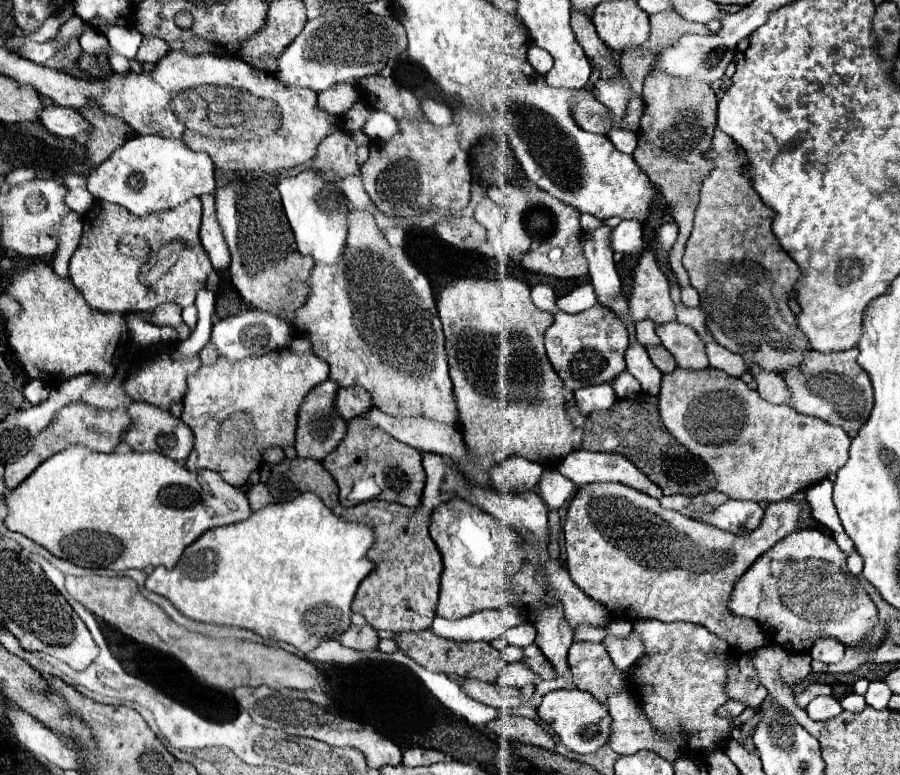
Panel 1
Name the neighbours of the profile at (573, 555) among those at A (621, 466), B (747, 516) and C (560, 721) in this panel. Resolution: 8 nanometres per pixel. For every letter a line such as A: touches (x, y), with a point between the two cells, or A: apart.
A: touches (623, 484)
B: touches (733, 533)
C: apart

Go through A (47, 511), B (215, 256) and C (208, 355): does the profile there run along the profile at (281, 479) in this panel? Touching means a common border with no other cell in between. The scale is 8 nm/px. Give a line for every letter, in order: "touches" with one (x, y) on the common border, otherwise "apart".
A: touches (248, 500)
B: apart
C: apart

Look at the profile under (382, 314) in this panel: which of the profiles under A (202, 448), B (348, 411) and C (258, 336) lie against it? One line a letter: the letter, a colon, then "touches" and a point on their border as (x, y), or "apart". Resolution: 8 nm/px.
A: touches (325, 362)
B: touches (363, 388)
C: touches (291, 330)

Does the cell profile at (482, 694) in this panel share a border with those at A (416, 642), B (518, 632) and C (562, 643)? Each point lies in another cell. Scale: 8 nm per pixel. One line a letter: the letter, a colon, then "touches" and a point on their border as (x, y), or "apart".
A: touches (477, 679)
B: apart
C: apart

